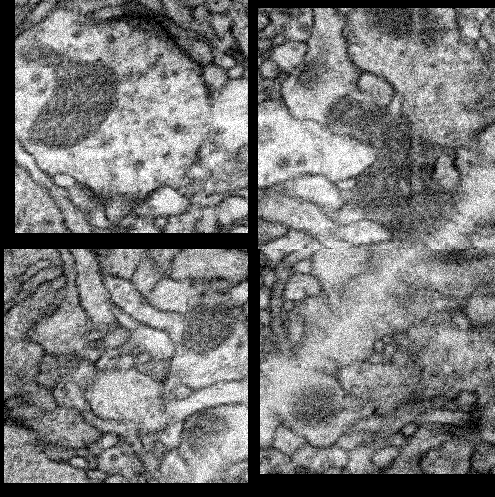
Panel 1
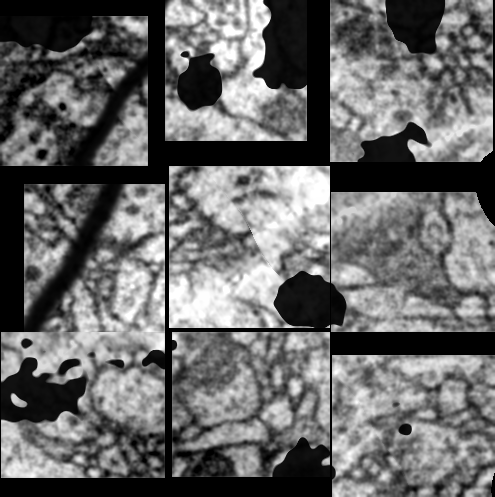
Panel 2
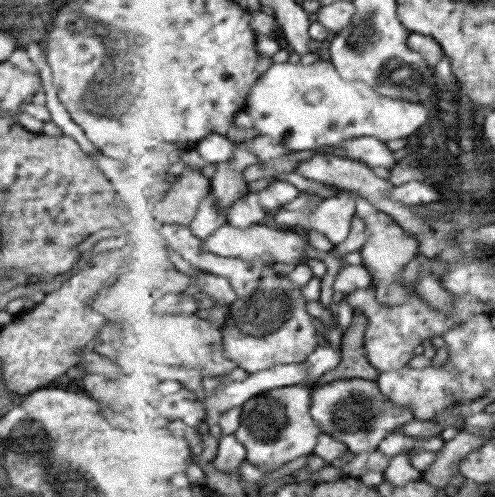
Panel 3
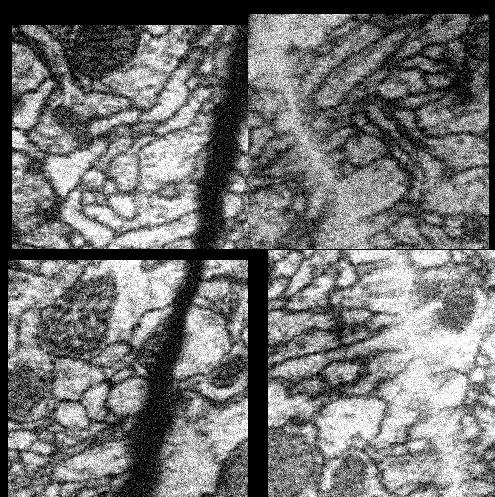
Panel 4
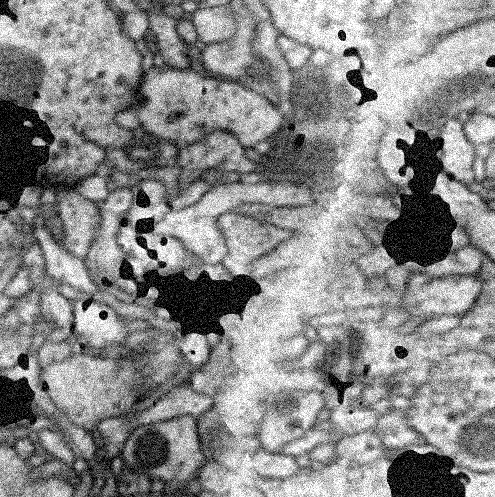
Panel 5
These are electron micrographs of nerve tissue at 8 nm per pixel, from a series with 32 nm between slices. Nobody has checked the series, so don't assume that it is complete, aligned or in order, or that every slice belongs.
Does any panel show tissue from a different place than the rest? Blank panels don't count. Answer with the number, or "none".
4

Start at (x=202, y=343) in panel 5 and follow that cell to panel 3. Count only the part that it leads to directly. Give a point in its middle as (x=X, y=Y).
(x=323, y=360)

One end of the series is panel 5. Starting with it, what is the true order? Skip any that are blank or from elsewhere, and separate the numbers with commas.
5, 2, 1, 3

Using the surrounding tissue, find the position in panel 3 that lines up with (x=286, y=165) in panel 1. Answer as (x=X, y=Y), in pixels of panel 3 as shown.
(x=336, y=127)

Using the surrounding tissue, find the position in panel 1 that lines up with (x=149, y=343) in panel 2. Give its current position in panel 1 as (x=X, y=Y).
(x=148, y=347)

